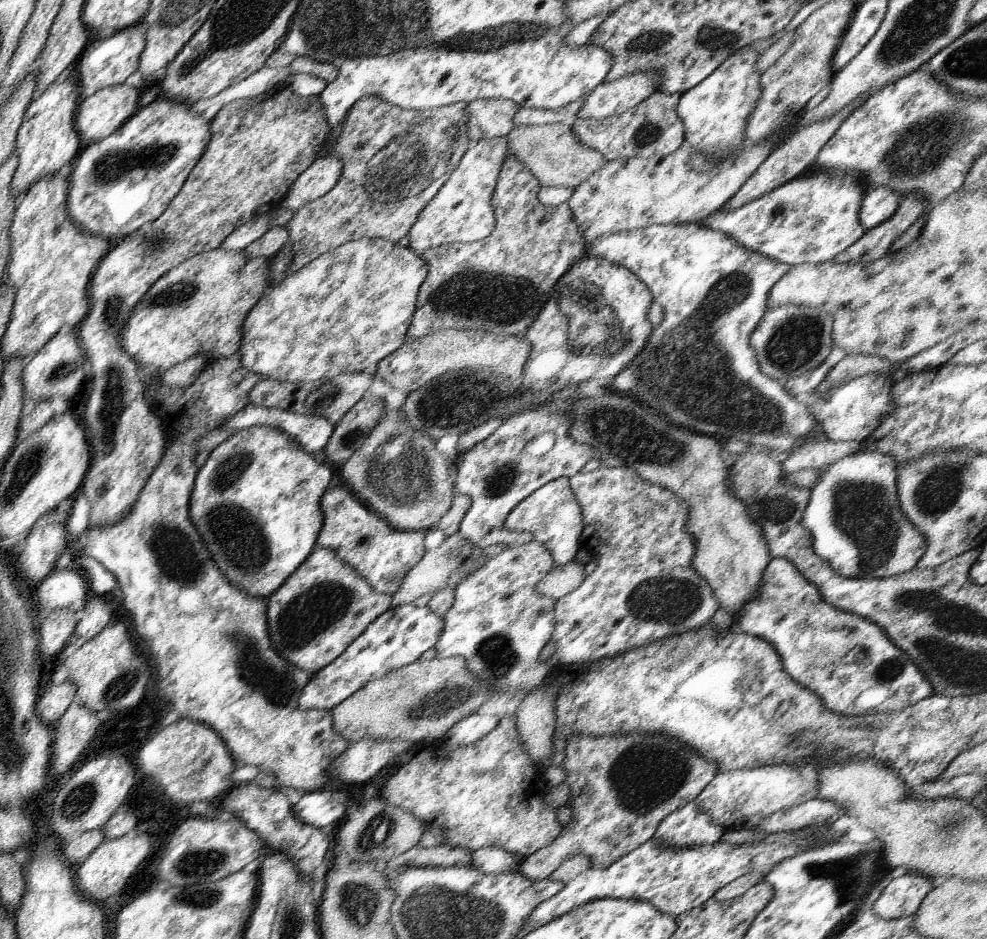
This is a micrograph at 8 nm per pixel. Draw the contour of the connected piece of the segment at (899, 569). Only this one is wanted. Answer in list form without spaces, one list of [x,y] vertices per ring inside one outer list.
[[[876,451],[857,452],[824,466],[808,490],[800,524],[812,539],[813,553],[835,574],[846,579],[883,579],[912,570],[924,551],[922,535],[901,515],[896,502],[896,463],[891,456]]]

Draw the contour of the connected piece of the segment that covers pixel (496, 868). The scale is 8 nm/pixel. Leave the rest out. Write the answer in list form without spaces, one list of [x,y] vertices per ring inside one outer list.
[[[486,847],[472,854],[471,867],[483,875],[499,875],[519,872],[518,867],[524,858],[496,847]]]

